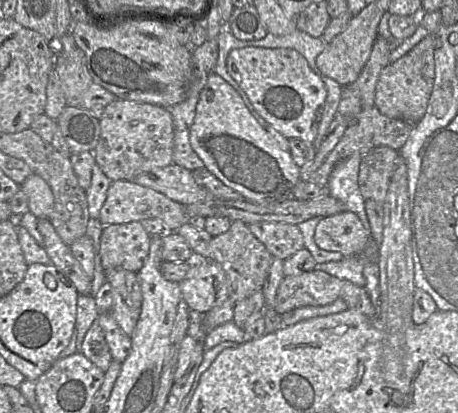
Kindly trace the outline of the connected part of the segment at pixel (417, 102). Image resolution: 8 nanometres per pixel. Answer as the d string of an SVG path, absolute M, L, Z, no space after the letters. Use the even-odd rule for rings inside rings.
M429 33L404 56L383 69L375 93L375 106L382 114L412 124L424 117L435 81L435 39L435 34Z

